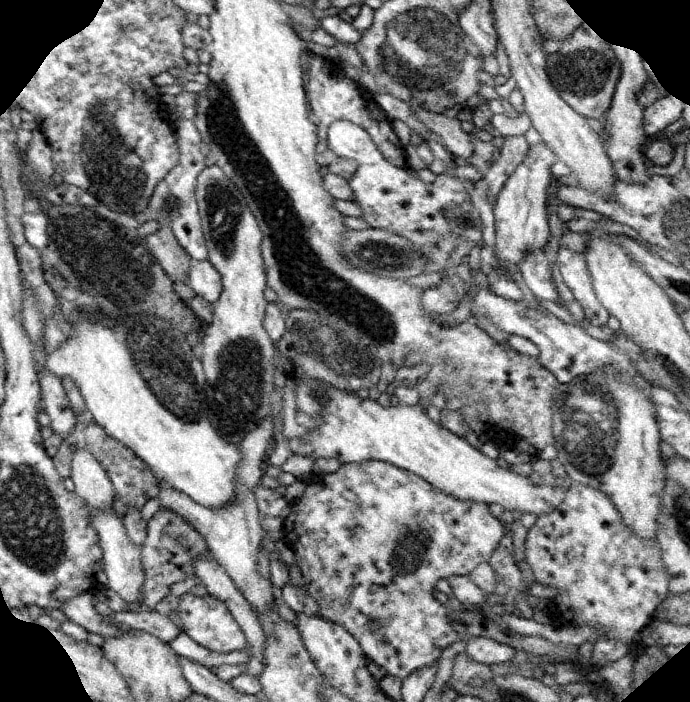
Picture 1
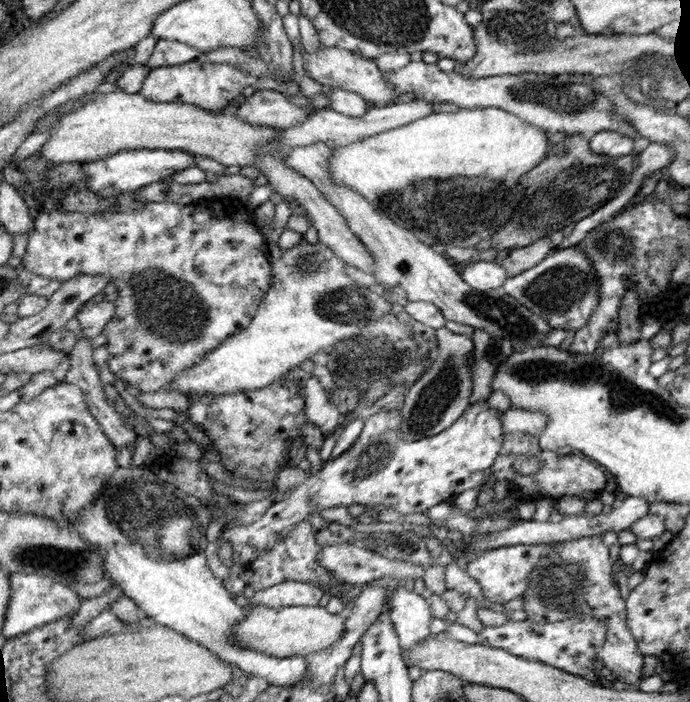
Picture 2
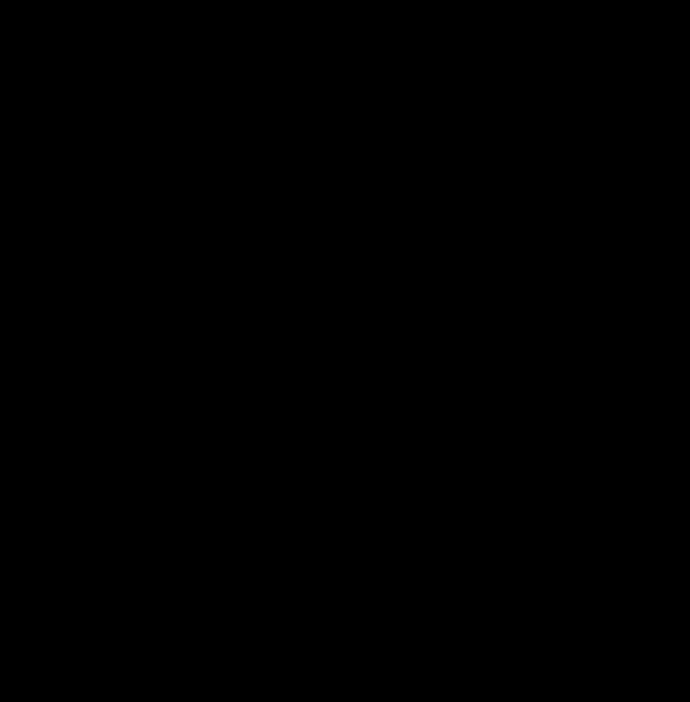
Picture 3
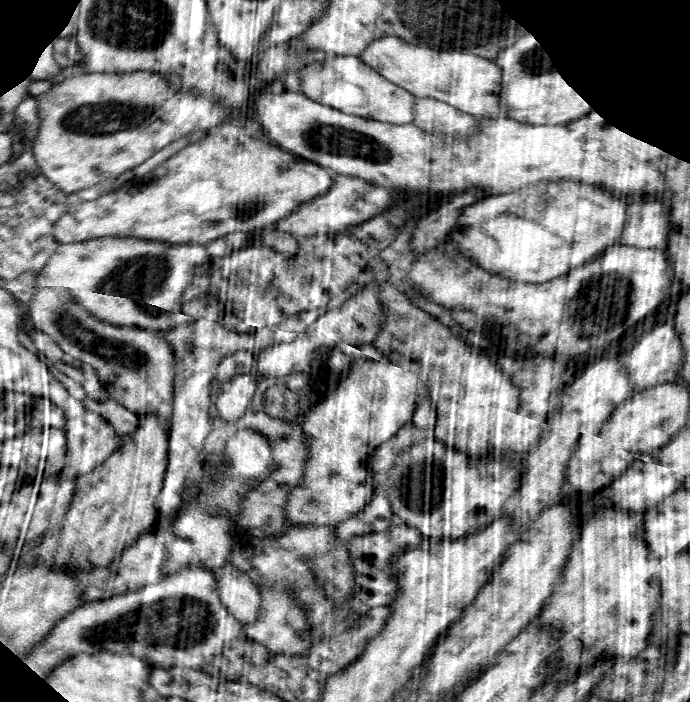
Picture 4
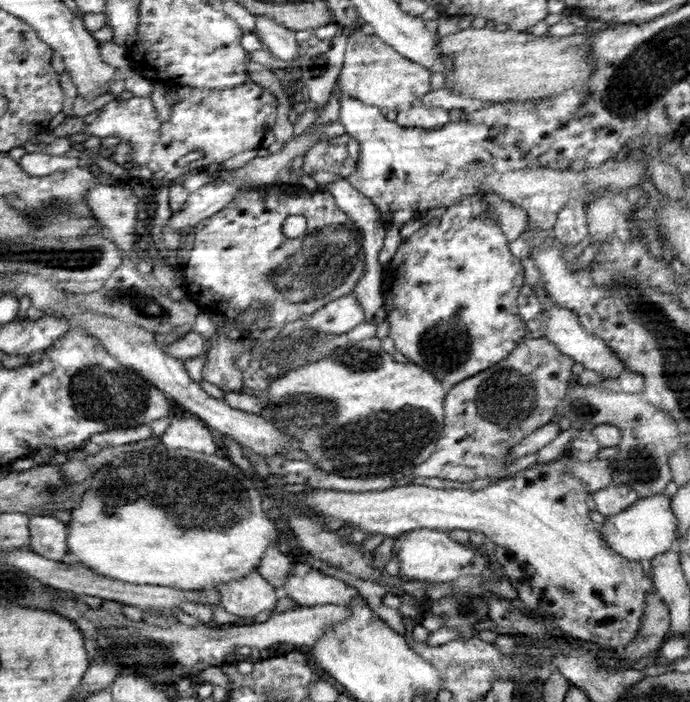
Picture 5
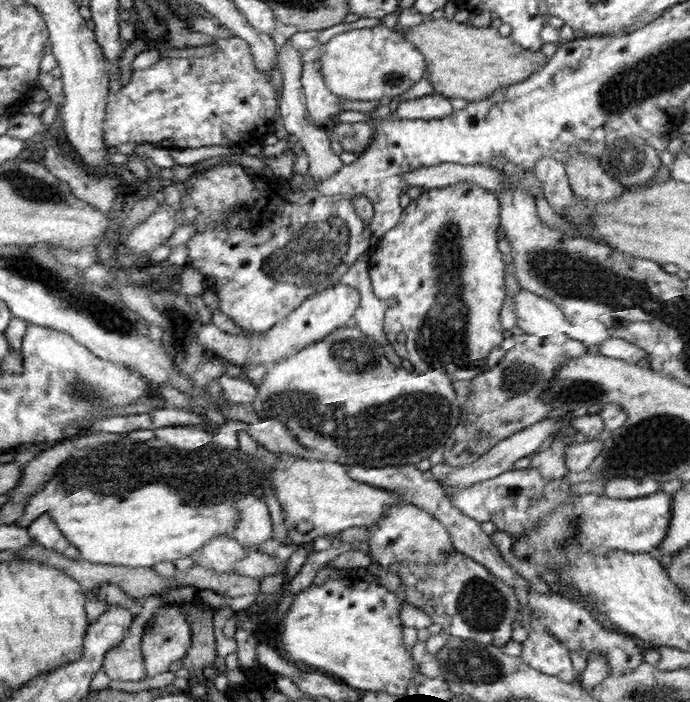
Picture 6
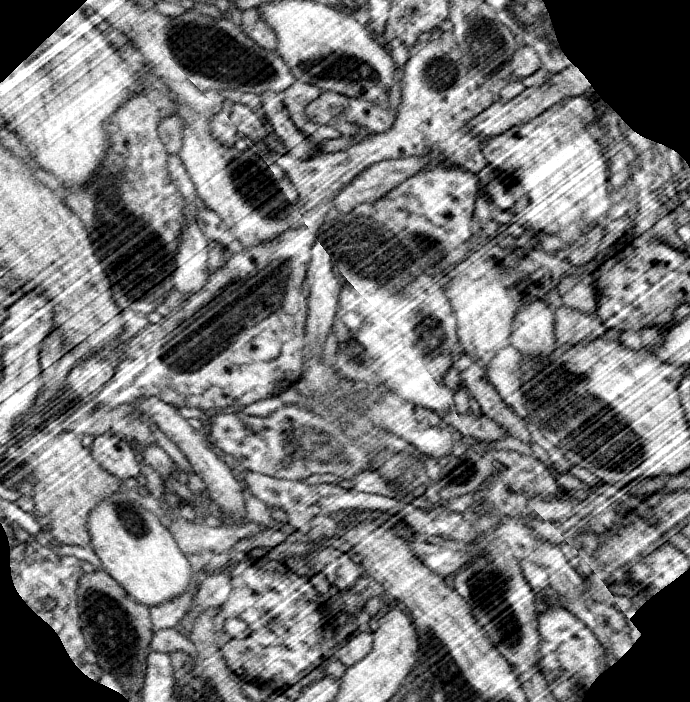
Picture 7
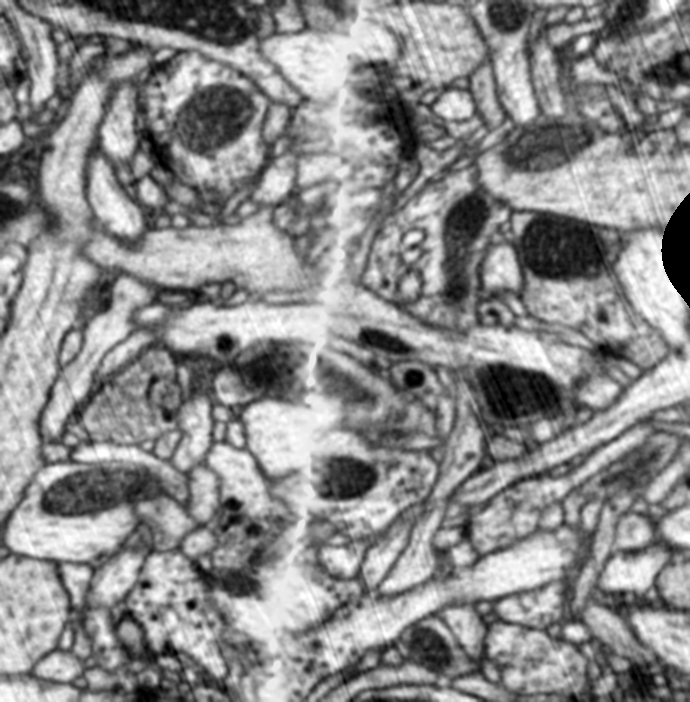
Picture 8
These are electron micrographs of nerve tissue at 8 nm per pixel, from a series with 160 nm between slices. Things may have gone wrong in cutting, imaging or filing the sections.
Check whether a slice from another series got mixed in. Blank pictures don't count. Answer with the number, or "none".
4

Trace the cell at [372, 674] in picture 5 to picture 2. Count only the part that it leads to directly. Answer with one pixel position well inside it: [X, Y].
[222, 16]

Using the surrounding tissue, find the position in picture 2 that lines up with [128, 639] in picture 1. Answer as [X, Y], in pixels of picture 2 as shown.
[224, 8]

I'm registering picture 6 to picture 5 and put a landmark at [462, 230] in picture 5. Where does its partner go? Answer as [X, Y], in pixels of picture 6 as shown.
[450, 223]

